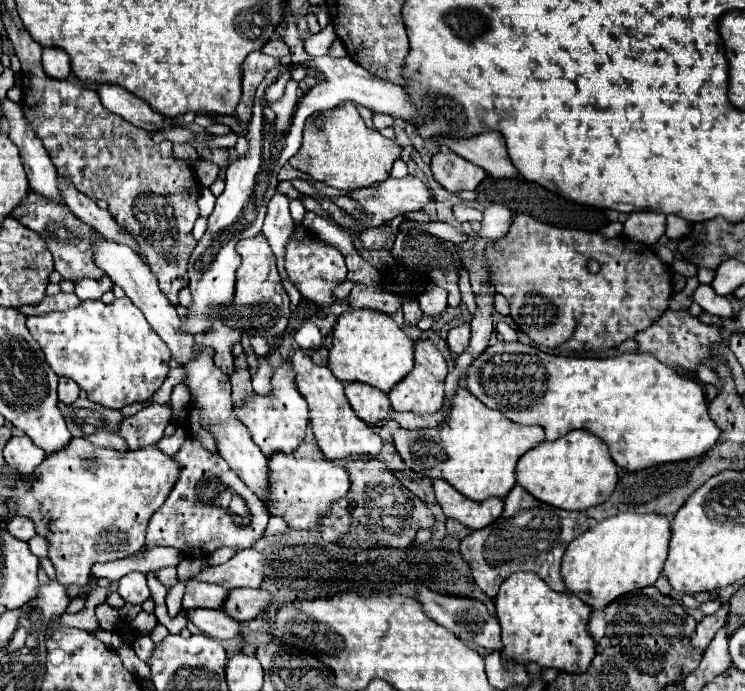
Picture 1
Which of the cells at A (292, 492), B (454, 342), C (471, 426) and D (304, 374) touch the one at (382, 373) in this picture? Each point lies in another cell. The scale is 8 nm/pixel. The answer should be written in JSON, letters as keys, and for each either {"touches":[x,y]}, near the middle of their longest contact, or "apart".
{"A":"apart","B":"apart","C":"apart","D":{"touches":[334,375]}}

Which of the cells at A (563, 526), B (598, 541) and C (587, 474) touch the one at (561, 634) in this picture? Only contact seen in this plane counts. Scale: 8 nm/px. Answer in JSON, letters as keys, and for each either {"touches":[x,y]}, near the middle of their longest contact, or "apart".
{"A":{"touches":[535,574]},"B":{"touches":[579,598]},"C":"apart"}

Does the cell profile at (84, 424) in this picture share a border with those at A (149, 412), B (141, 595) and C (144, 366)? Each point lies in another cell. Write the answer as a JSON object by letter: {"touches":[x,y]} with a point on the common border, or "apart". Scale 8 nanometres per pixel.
{"A":{"touches":[121,435]},"B":"apart","C":{"touches":[102,405]}}

